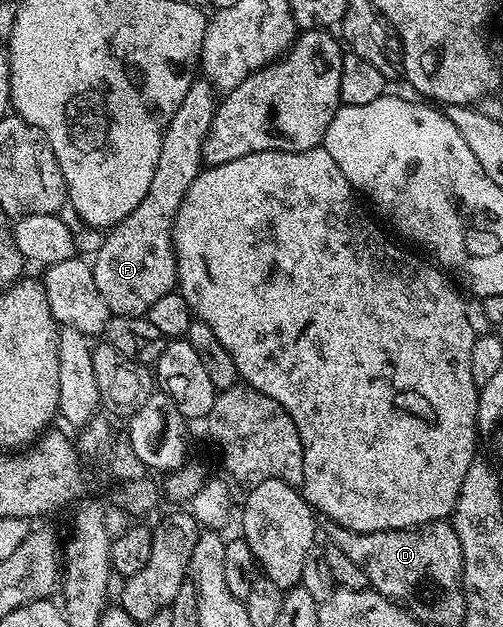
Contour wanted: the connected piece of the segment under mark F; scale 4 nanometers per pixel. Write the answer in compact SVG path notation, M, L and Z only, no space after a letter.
M200 77L186 89L186 97L182 97L182 105L178 105L178 113L168 122L162 137L162 149L158 153L158 165L154 169L154 177L150 180L150 189L146 189L146 197L138 201L138 209L117 223L107 232L104 244L96 251L96 259L91 260L94 273L94 285L98 285L98 293L102 293L102 301L106 301L112 315L147 316L150 305L158 301L158 297L166 297L176 286L176 253L172 250L172 226L176 220L178 209L186 197L186 189L200 176L202 170L202 145L206 133L212 124L212 112L218 103L214 98L214 88L207 79Z

